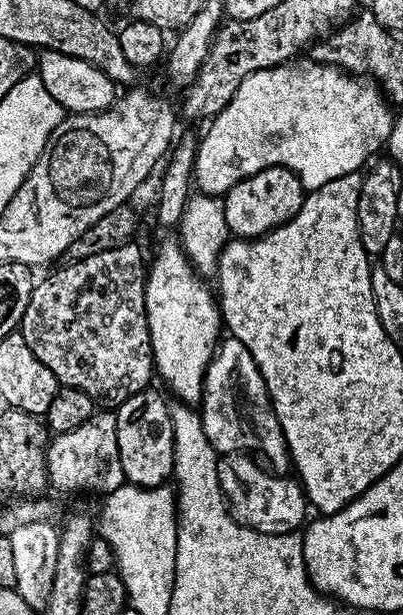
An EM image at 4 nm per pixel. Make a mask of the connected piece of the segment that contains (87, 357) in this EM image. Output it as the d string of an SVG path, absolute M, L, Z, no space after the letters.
M136 243L119 245L85 261L74 261L52 273L37 284L30 295L30 303L22 315L18 331L26 339L26 347L38 355L56 376L61 386L86 391L100 407L119 407L134 395L149 388L154 381L152 340L148 330L148 316L144 302L146 257Z

